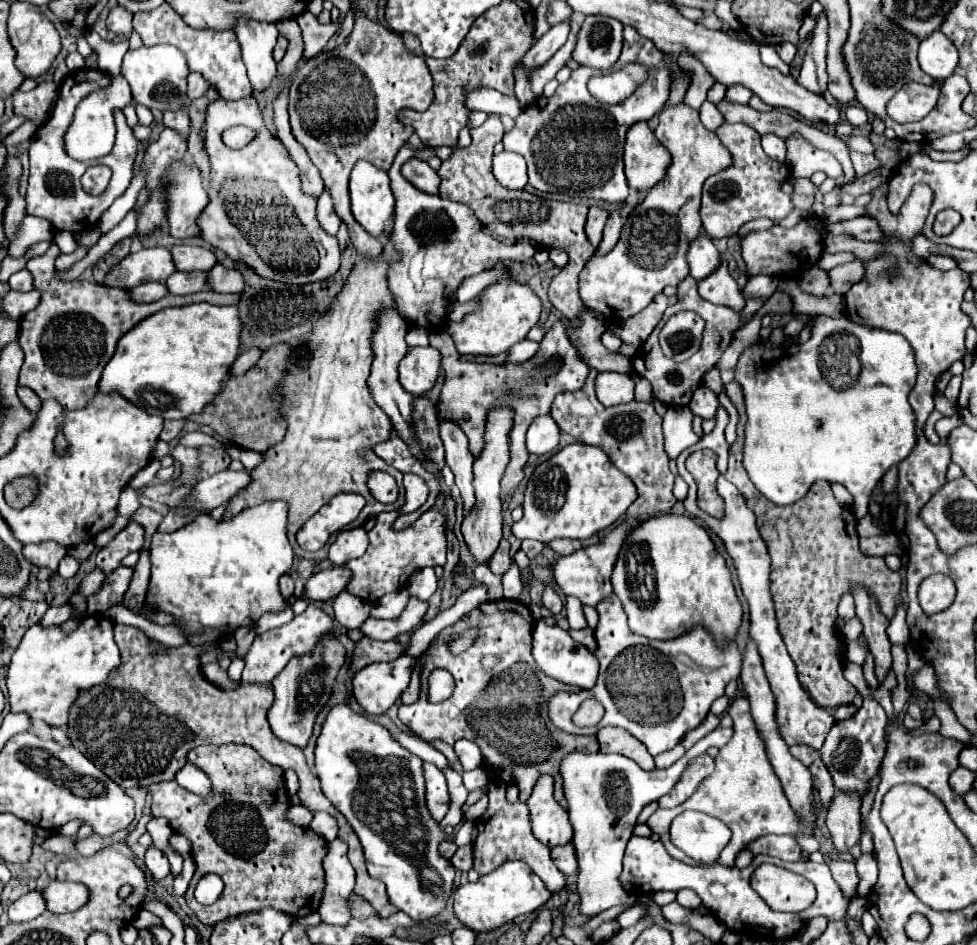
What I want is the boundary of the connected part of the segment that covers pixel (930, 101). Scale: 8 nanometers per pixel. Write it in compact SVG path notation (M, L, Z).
M936 80L932 86L926 84L902 86L898 94L888 102L888 114L900 124L924 118L934 108L942 82L944 80Z

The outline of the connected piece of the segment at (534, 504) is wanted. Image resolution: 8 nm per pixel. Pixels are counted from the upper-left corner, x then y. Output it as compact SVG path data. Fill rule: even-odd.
M582 442L568 444L564 446L558 454L554 454L548 462L542 462L536 470L534 476L528 480L526 486L526 498L524 498L524 516L520 522L512 524L512 534L518 540L540 540L540 542L550 542L556 538L590 538L596 532L606 530L618 518L624 516L628 506L636 500L636 486L634 482L616 470L616 466L606 458L606 454L598 446L588 446Z

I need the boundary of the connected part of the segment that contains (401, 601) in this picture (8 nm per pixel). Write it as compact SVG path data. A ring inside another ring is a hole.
M406 588L396 590L392 594L382 596L370 610L370 616L374 618L396 619L406 607L410 594Z

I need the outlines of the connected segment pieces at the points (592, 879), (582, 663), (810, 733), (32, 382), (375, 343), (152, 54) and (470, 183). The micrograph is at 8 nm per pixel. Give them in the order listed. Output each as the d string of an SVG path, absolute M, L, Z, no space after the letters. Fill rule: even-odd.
M718 726L714 732L704 736L698 744L694 744L684 758L672 764L666 770L642 770L634 760L622 754L602 754L602 752L570 752L560 762L560 776L564 784L564 796L568 802L570 822L574 826L572 844L578 856L580 874L578 874L578 892L580 892L580 912L584 916L596 916L598 912L612 906L634 906L636 898L622 890L618 882L618 874L622 870L622 858L626 844L634 832L636 818L642 808L660 796L668 794L674 784L684 774L688 762L706 752L708 746L722 748L732 738L732 730Z
M538 620L536 628L534 628L532 656L538 664L538 668L550 678L556 678L564 684L572 684L578 688L594 688L594 684L596 684L598 658L586 646L576 642L568 630L562 630L560 626L548 626L542 620Z
M724 406L718 408L716 412L716 426L710 434L702 436L700 442L696 442L694 446L686 448L680 456L678 456L678 472L680 476L686 480L688 484L688 496L684 500L684 506L686 510L704 520L704 524L724 542L724 548L726 552L730 554L732 558L732 564L736 568L736 574L738 574L738 580L740 580L740 586L742 586L742 592L750 604L750 636L752 640L756 642L758 646L758 652L760 652L760 658L764 662L764 670L766 670L766 678L774 690L774 696L776 696L776 704L778 704L778 710L776 710L776 720L778 720L778 726L780 726L780 734L782 738L786 740L788 746L792 744L808 744L814 750L820 750L824 744L824 738L826 738L830 731L830 726L834 724L834 718L820 706L816 706L810 696L806 694L806 690L800 686L798 678L796 678L796 666L792 662L792 658L788 656L786 652L786 646L782 642L782 636L778 634L778 624L776 624L776 616L774 616L774 604L772 604L772 598L770 598L770 590L768 590L768 582L770 582L770 556L768 556L768 550L766 550L766 544L764 540L760 538L758 534L758 528L756 528L756 518L754 518L754 512L748 510L746 506L746 500L744 496L738 492L738 488L734 484L730 484L726 478L724 478L724 472L726 472L726 462L728 462L728 442L724 438L724 428L728 424L728 412ZM704 448L710 448L718 454L718 470L720 470L720 478L718 478L718 494L720 498L724 500L724 516L722 518L714 518L706 512L702 512L696 504L696 482L692 478L692 474L686 470L684 462L686 458L696 452L696 450L704 450Z
M52 244L42 256L28 260L28 270L34 276L34 286L40 288L42 298L40 304L22 316L22 330L20 330L20 348L24 350L24 366L20 370L18 384L32 388L40 400L58 398L64 408L76 410L86 406L94 396L102 370L110 362L118 340L132 330L138 322L152 316L162 308L172 306L186 306L194 302L208 302L208 304L238 304L240 294L220 294L214 290L202 290L198 294L188 296L174 296L168 294L166 298L150 304L138 304L130 298L128 290L122 288L108 288L100 284L92 284L86 280L74 282L60 282L54 278L54 260L56 260L58 246Z
M382 308L378 314L378 326L370 338L372 342L372 352L374 352L374 362L372 362L372 374L368 378L370 382L370 390L374 394L376 404L390 416L394 428L398 430L398 434L402 434L402 438L406 438L406 442L410 442L410 450L416 452L418 442L414 442L414 430L410 430L410 414L412 414L412 400L414 396L408 394L406 390L402 390L402 384L398 382L398 362L402 360L402 356L408 352L408 346L404 342L404 336L408 332L406 322L402 322L400 314L394 308Z
M158 44L152 48L138 48L134 52L126 52L124 64L122 64L122 76L128 80L132 88L132 96L138 104L148 106L150 110L180 110L182 106L188 106L188 94L186 94L186 78L190 70L186 64L186 56L176 46Z
M488 114L486 122L472 130L472 144L468 148L456 148L448 160L442 162L438 174L442 178L440 198L462 202L472 208L476 218L492 236L502 236L512 242L530 242L536 248L562 248L568 254L574 254L574 274L580 274L586 262L590 260L594 246L586 242L584 224L588 206L572 202L554 202L544 200L526 190L510 190L496 182L492 174L492 150L494 144L502 140L504 126L500 114Z

